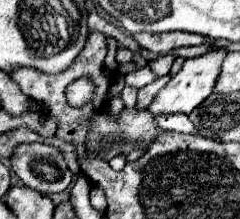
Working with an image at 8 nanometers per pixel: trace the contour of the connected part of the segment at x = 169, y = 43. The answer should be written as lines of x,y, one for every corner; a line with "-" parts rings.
173,31
173,33
137,33
133,35
133,39
139,43
139,47
157,53
157,55
165,55
177,47
189,47
189,45
201,45
205,41
203,35
195,35
195,33
183,33
183,31

